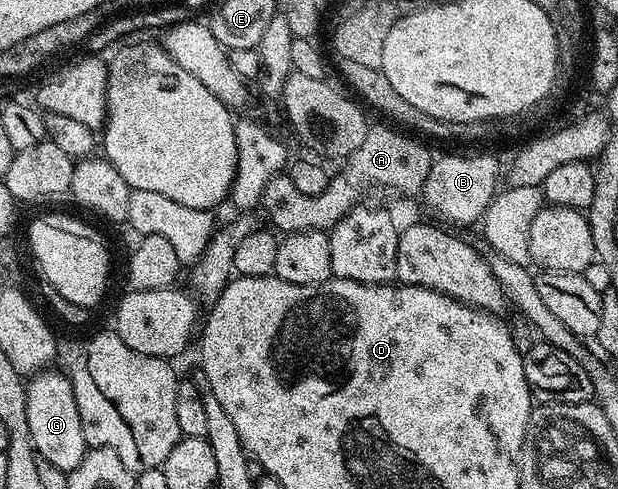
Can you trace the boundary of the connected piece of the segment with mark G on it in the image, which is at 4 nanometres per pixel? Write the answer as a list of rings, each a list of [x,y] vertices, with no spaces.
[[[38,372],[28,379],[25,387],[27,428],[31,432],[31,440],[34,450],[37,451],[37,457],[68,472],[79,468],[79,460],[83,460],[87,447],[70,375],[49,373],[53,372]]]

